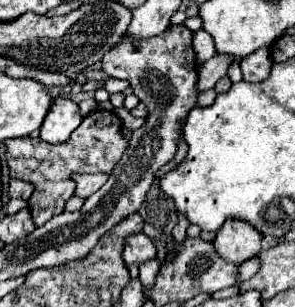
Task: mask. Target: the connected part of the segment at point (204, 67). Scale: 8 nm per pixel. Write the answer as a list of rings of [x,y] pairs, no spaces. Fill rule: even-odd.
[[[216,53],[212,59],[208,59],[206,63],[200,65],[200,91],[204,89],[212,89],[222,77],[226,77],[228,67],[234,63],[236,59],[232,55],[224,55],[224,53]]]

